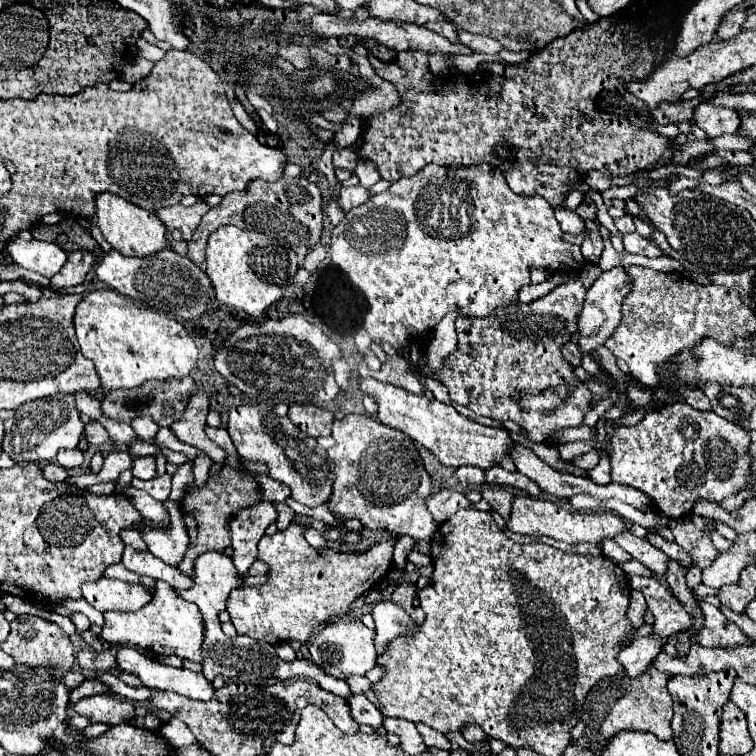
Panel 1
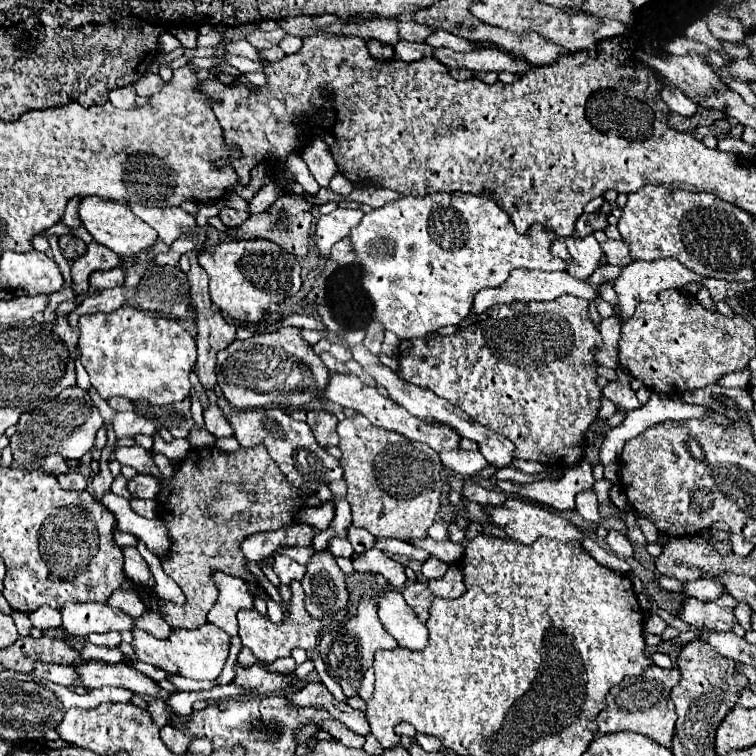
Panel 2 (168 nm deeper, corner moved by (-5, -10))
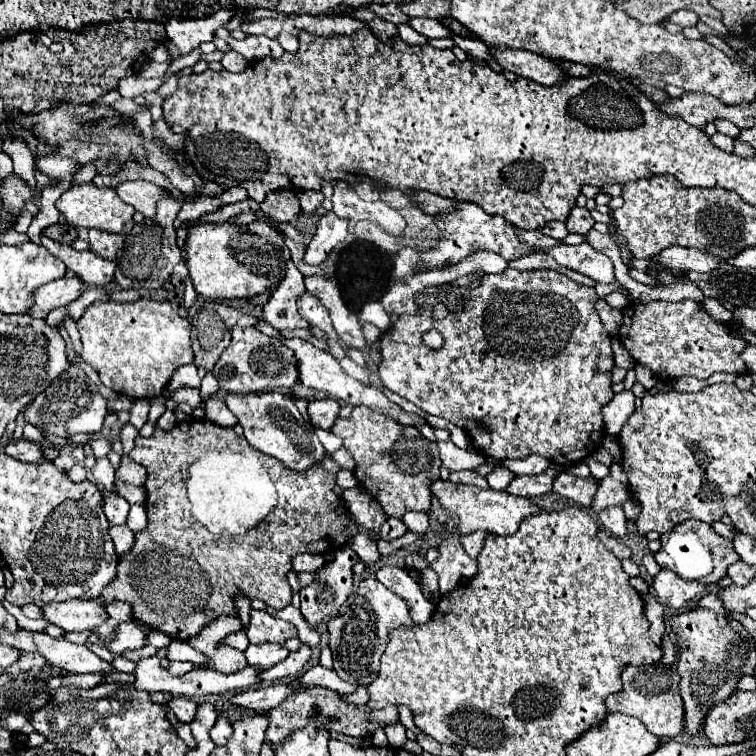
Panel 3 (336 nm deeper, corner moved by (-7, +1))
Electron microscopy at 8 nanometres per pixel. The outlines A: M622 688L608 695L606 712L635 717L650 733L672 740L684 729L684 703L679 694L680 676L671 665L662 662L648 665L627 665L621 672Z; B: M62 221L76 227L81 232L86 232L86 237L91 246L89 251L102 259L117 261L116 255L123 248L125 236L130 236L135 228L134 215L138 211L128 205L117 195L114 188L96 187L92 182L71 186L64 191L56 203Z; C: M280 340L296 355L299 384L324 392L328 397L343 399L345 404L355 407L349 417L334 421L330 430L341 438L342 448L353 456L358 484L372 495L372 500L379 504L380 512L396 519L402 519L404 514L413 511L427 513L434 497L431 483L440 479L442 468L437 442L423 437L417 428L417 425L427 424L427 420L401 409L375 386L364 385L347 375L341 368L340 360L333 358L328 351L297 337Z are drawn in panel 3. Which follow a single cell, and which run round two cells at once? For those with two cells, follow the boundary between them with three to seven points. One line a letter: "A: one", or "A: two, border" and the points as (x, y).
A: one
B: two, border (85, 231), (88, 228), (97, 228), (124, 236)
C: two, border (354, 406), (365, 404), (400, 424), (416, 426)

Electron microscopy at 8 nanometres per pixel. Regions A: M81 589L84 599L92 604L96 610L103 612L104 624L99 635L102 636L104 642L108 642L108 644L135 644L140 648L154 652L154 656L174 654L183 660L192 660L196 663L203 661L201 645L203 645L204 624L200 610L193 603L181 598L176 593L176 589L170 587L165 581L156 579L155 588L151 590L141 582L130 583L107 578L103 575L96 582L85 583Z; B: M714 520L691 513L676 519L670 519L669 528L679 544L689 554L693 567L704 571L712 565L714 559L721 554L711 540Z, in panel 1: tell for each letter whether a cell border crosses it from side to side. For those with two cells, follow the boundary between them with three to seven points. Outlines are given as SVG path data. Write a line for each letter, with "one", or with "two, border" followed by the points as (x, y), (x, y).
A: two, border (152, 590), (152, 596), (149, 601), (138, 609), (129, 611), (106, 610), (103, 612)
B: one

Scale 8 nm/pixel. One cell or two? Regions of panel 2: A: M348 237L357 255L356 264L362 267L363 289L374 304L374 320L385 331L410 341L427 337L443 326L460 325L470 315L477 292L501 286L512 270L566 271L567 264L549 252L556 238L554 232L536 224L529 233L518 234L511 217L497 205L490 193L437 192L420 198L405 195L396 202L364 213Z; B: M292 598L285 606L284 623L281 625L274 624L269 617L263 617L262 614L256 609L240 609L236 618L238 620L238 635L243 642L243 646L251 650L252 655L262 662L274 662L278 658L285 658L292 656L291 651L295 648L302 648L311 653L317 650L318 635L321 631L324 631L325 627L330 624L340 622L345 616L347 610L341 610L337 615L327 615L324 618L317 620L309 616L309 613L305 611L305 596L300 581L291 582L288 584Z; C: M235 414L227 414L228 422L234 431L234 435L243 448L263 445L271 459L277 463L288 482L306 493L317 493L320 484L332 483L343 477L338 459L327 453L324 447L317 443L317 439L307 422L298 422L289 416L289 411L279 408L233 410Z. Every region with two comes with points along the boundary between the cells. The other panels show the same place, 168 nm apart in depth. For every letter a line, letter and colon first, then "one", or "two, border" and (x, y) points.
A: one
B: one
C: one

